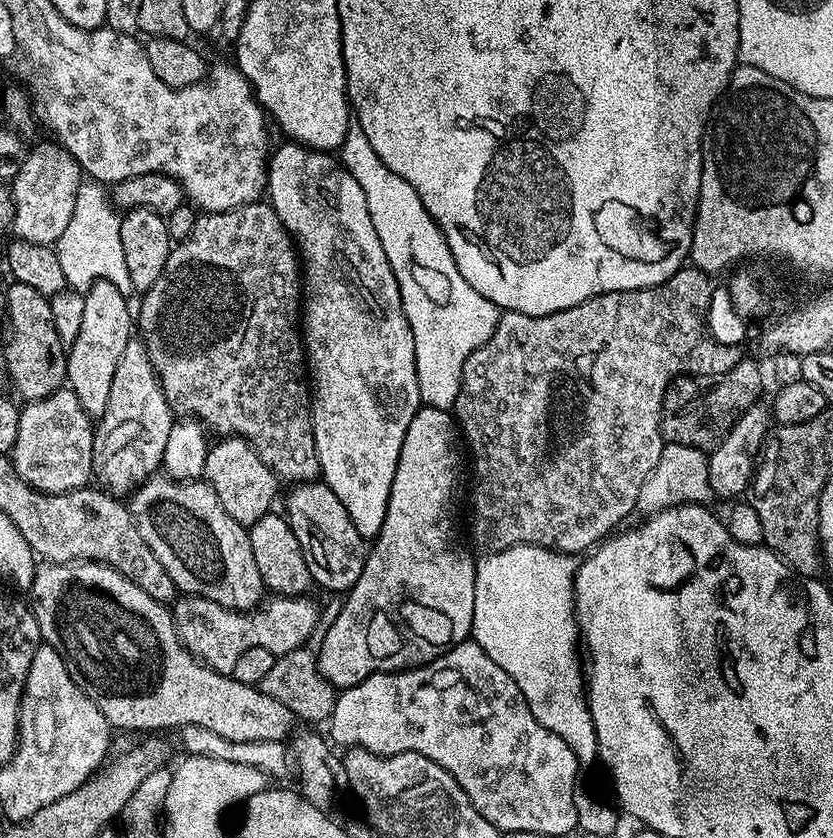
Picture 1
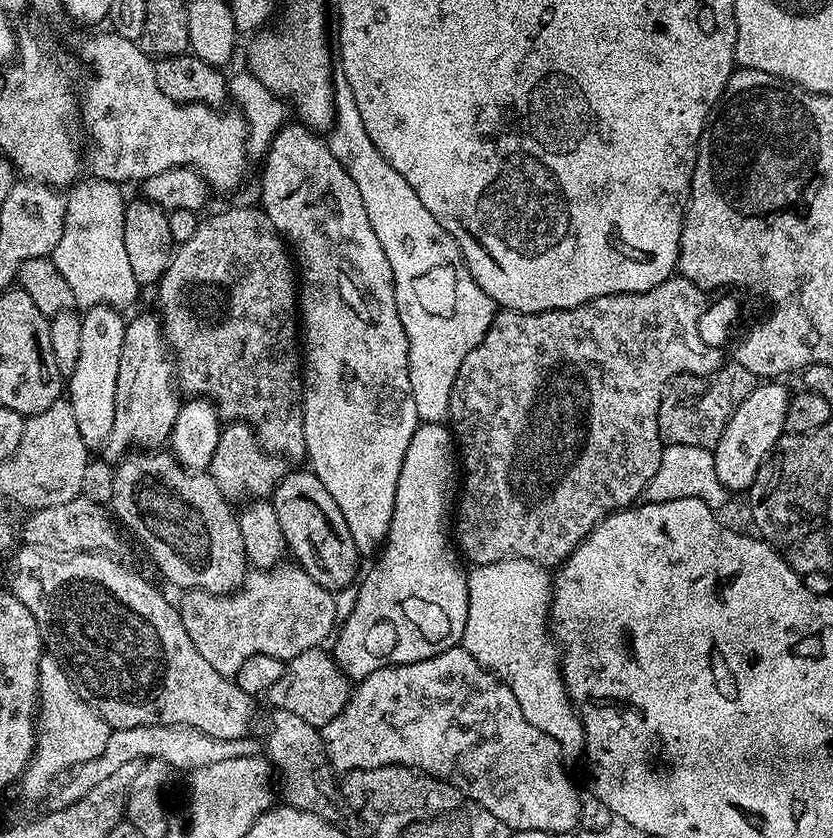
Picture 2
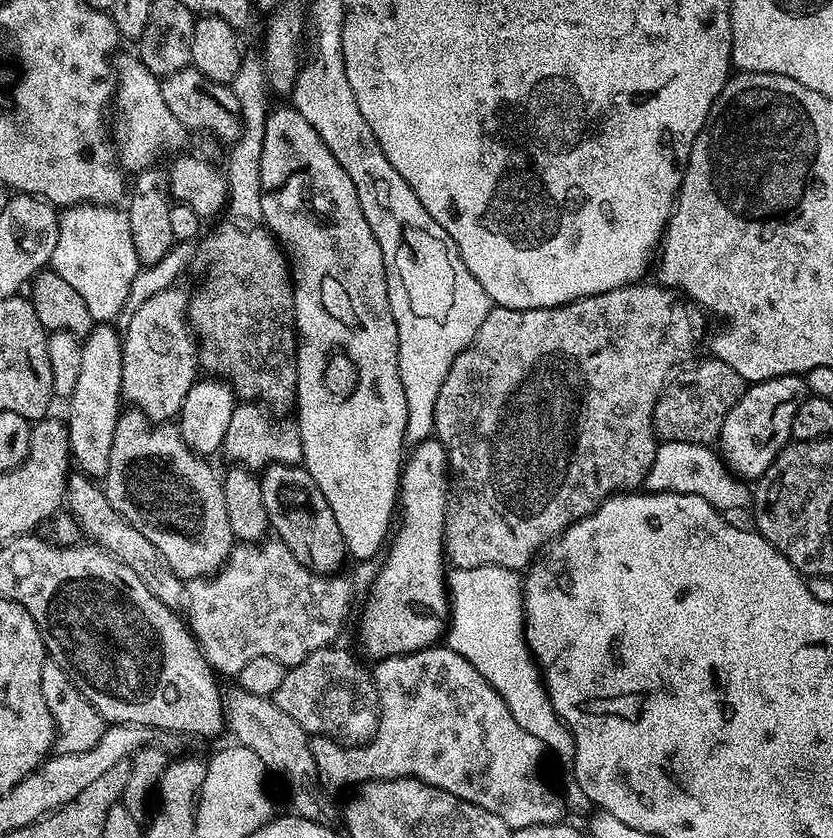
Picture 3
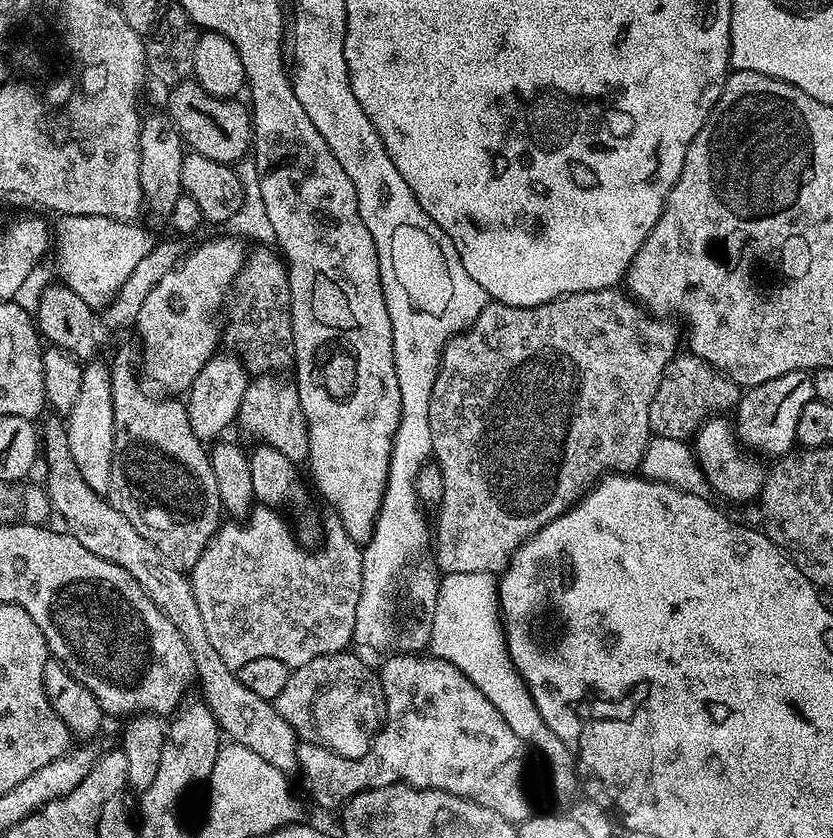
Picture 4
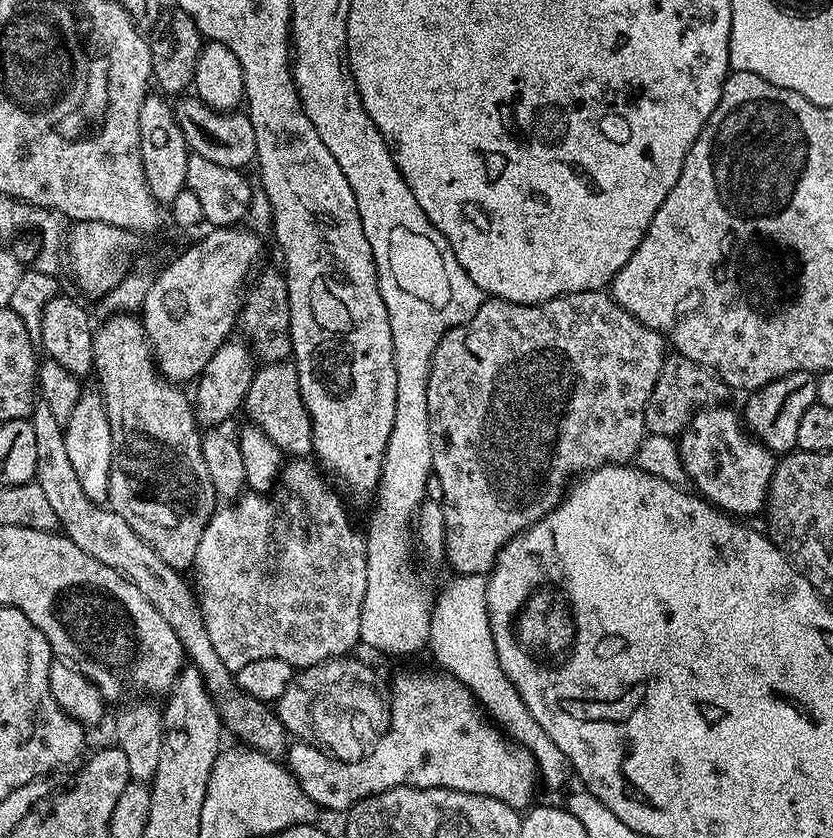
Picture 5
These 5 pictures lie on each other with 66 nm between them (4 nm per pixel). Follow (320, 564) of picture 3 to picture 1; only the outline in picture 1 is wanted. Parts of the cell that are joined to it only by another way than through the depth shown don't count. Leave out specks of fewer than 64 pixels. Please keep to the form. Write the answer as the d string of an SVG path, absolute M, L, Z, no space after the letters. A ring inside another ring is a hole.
M298 484L291 491L286 519L294 530L294 538L298 538L298 546L302 546L302 554L306 558L313 585L317 589L325 588L328 592L347 593L362 574L366 555L365 537L360 536L358 530L354 530L354 522L350 522L346 506L338 502L338 494L334 494L334 490L330 490L327 484Z

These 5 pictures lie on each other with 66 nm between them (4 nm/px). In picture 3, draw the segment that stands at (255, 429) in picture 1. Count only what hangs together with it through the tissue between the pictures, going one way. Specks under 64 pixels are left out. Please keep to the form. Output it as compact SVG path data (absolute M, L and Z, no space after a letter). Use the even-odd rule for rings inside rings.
M227 222L220 224L208 237L205 235L199 241L198 252L204 255L204 260L208 263L208 277L200 284L200 289L191 293L188 301L188 315L186 317L192 335L196 338L198 345L198 364L205 373L216 378L226 377L227 383L232 385L233 393L244 402L263 402L273 409L284 408L293 403L296 399L296 311L294 310L294 298L292 297L292 273L290 271L290 261L284 255L284 249L280 247L275 236L264 226L245 226L240 222Z

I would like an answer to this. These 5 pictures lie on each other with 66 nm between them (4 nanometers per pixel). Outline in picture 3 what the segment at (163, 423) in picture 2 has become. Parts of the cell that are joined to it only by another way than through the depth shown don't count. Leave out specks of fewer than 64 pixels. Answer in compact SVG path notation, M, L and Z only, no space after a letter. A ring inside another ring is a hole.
M171 286L147 299L130 315L129 324L122 328L124 353L122 354L120 395L131 407L139 408L153 422L168 422L179 417L182 402L190 386L198 379L198 345L186 319L190 296L187 291L184 293L178 287Z

